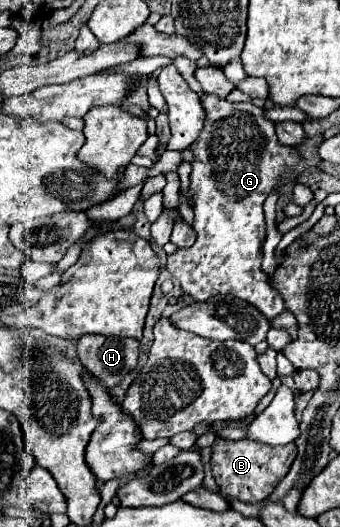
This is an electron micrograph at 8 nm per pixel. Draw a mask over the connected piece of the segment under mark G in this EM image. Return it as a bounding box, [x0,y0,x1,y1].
[165,93,303,321]

